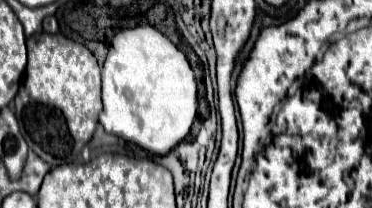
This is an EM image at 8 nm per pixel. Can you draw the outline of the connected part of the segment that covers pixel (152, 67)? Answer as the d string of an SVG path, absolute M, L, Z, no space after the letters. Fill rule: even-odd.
M152 25L122 29L112 39L108 57L102 67L102 101L104 109L100 113L100 125L106 129L106 133L136 143L152 155L166 155L190 133L190 127L196 119L198 89L194 71L186 55Z

